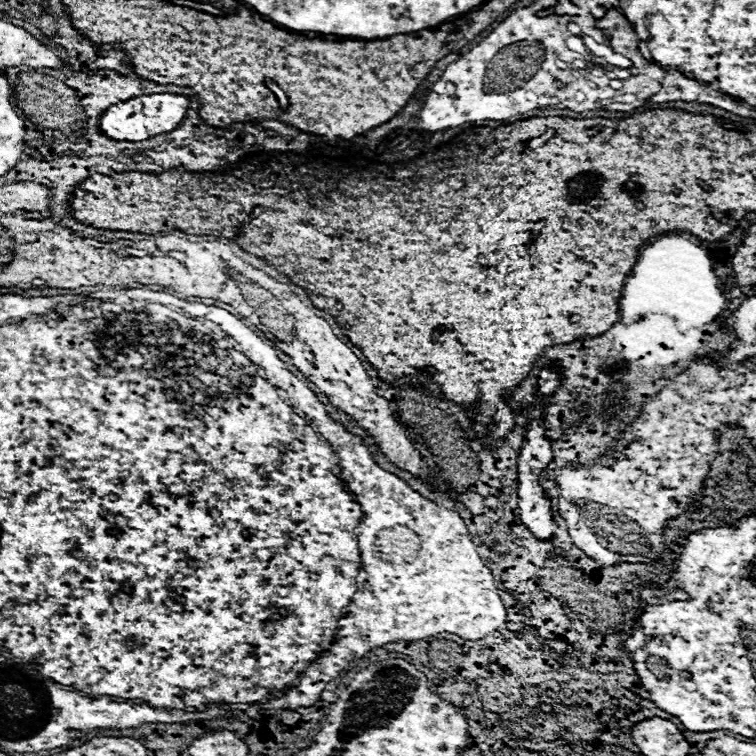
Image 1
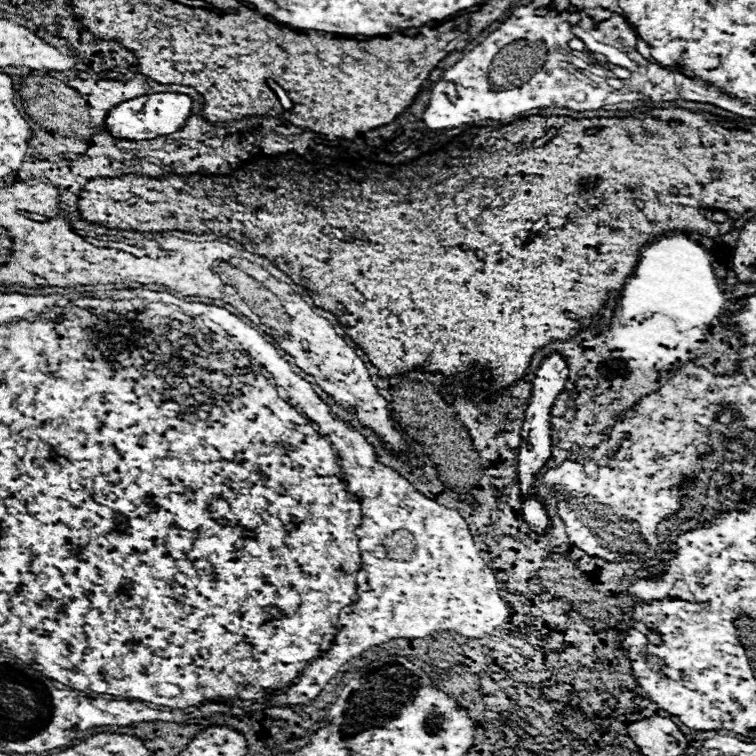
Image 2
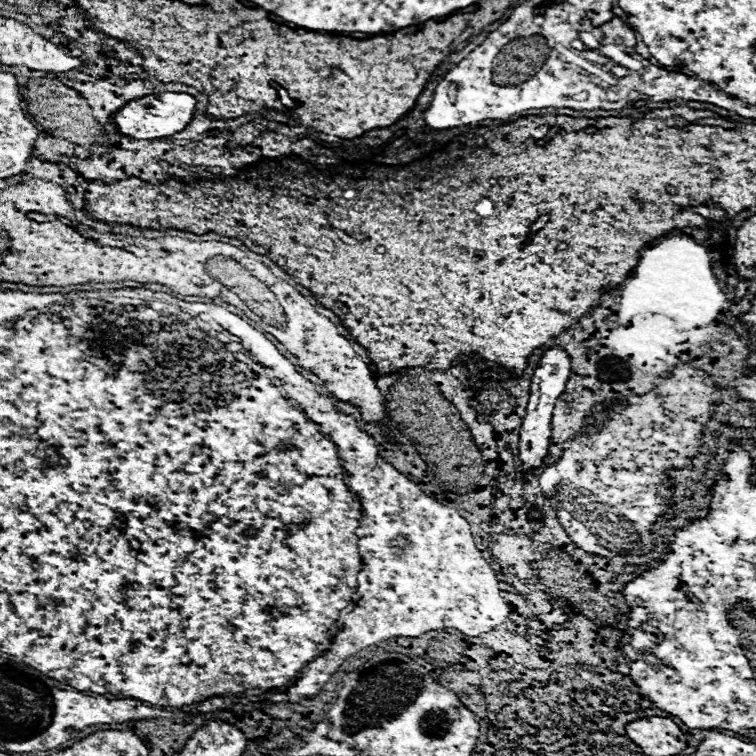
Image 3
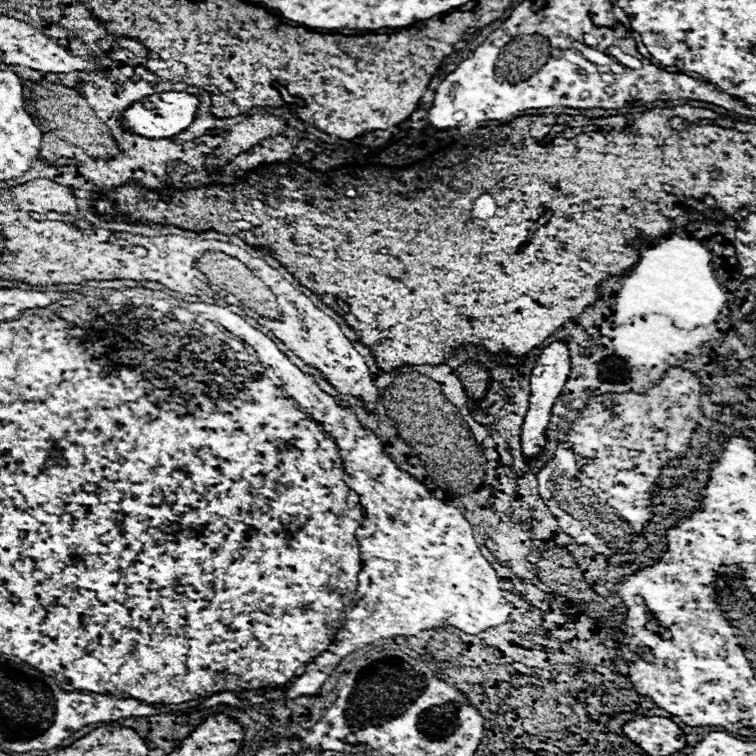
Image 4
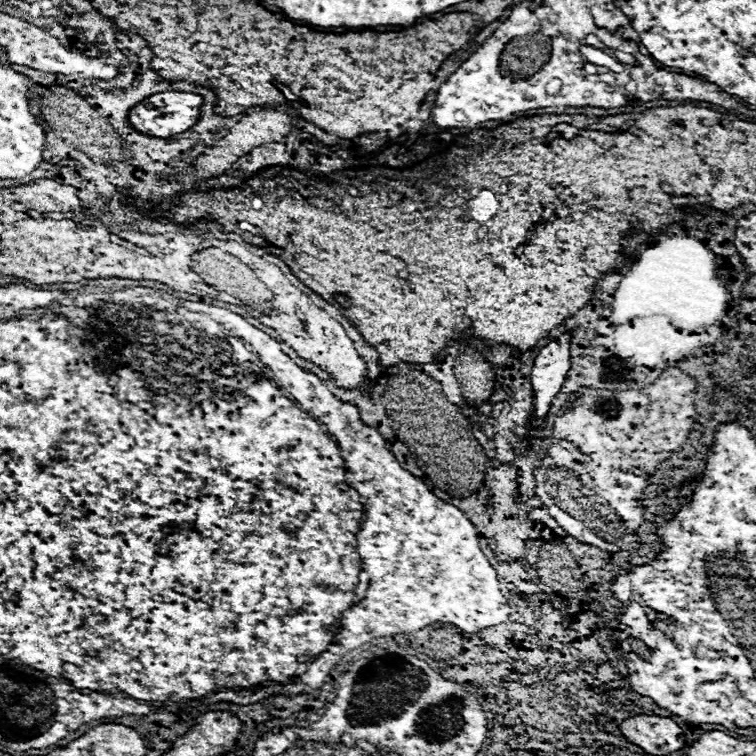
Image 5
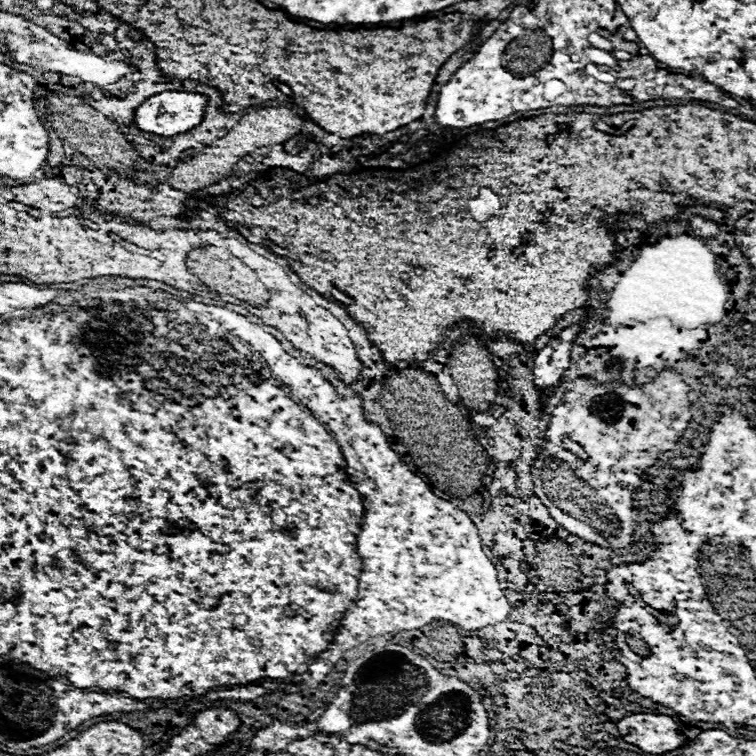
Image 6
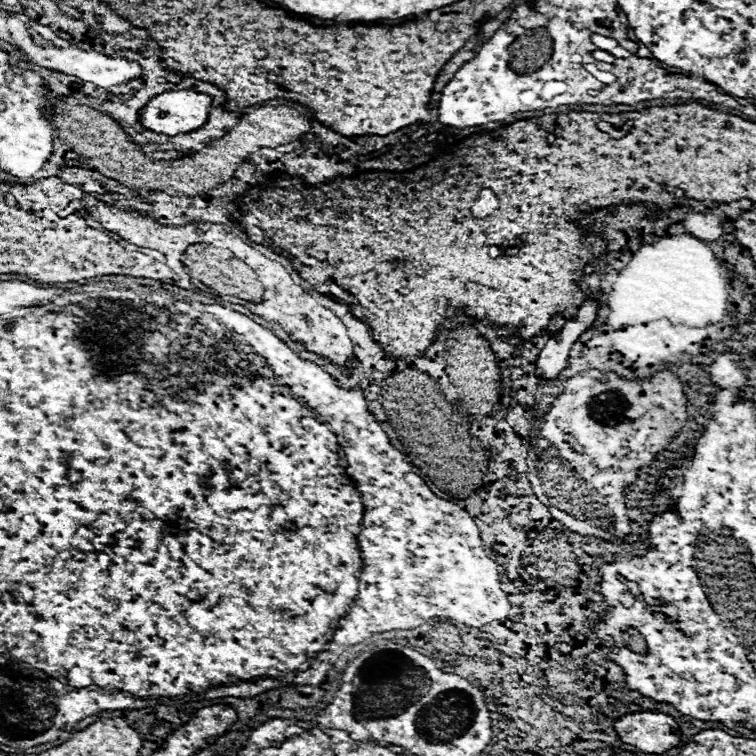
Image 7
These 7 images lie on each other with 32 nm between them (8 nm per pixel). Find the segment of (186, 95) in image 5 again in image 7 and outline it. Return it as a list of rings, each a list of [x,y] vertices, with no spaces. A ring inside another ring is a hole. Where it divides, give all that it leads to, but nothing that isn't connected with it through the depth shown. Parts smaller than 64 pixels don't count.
[[[174,90],[154,96],[138,112],[142,128],[156,134],[178,136],[200,128],[206,122],[212,98],[192,90]]]

